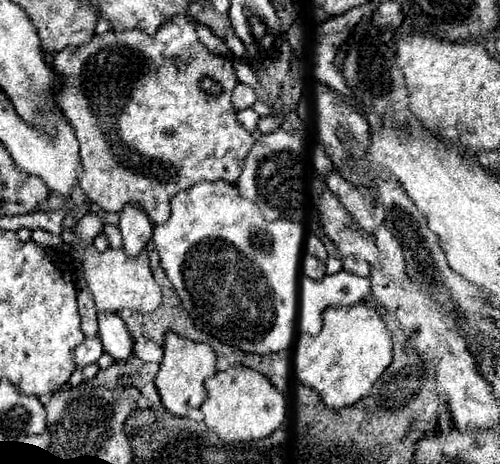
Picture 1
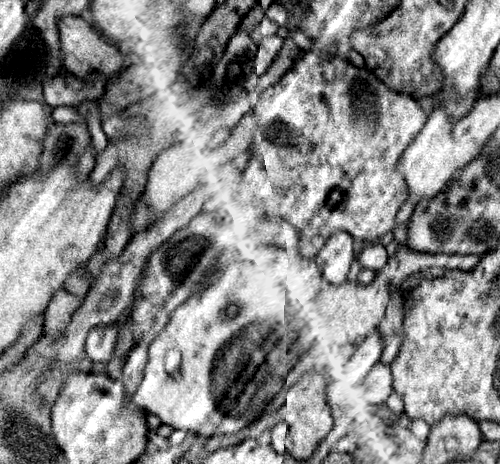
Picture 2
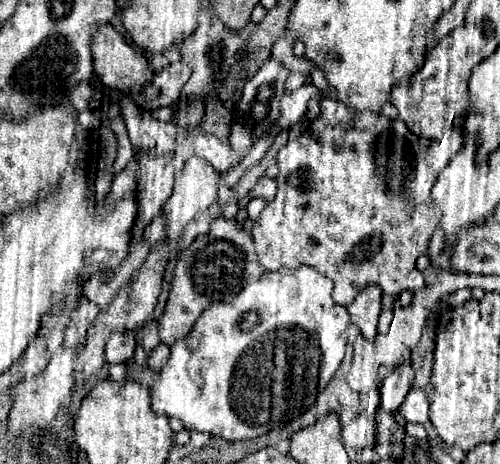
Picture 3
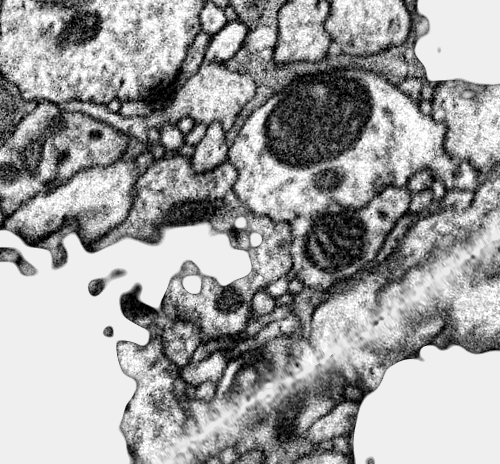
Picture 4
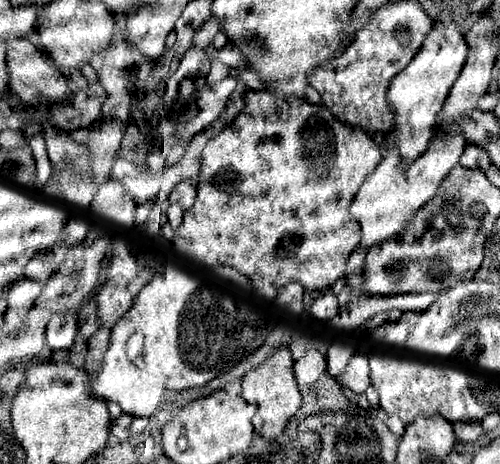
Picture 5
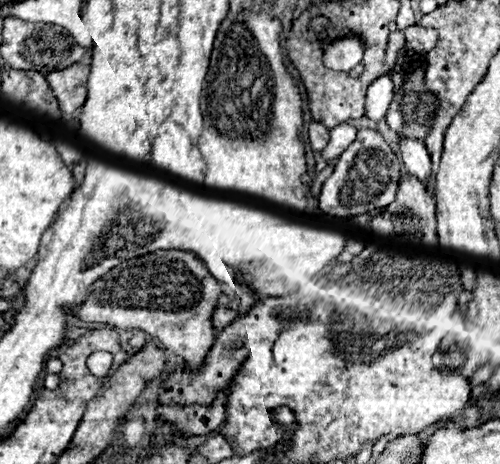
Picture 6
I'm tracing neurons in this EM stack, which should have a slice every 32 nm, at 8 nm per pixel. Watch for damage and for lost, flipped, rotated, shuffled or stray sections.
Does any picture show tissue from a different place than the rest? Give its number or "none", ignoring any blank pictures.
6

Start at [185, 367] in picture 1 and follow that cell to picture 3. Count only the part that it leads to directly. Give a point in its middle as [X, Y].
[321, 447]

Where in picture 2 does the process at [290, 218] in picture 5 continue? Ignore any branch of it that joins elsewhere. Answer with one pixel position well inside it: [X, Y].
[326, 152]

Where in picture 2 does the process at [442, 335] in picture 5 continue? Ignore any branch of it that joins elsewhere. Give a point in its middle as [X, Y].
[496, 341]

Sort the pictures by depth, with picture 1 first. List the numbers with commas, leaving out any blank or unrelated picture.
1, 4, 3, 5, 2

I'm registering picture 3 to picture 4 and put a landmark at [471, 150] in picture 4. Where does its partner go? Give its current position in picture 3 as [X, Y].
[120, 398]

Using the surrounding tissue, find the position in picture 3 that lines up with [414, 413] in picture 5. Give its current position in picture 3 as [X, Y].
[473, 440]

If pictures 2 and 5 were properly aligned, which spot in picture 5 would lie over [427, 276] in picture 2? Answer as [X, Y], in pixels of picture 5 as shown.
[379, 324]

